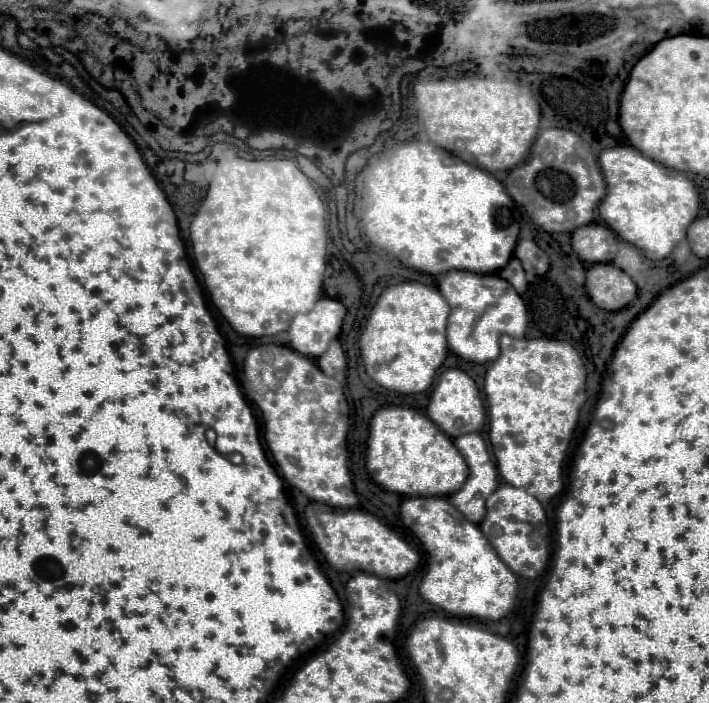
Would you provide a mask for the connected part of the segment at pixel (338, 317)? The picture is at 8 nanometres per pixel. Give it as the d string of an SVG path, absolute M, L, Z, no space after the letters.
M321 297L313 311L293 317L289 327L289 341L295 351L307 357L321 357L329 343L339 335L345 319L345 307L341 301Z

